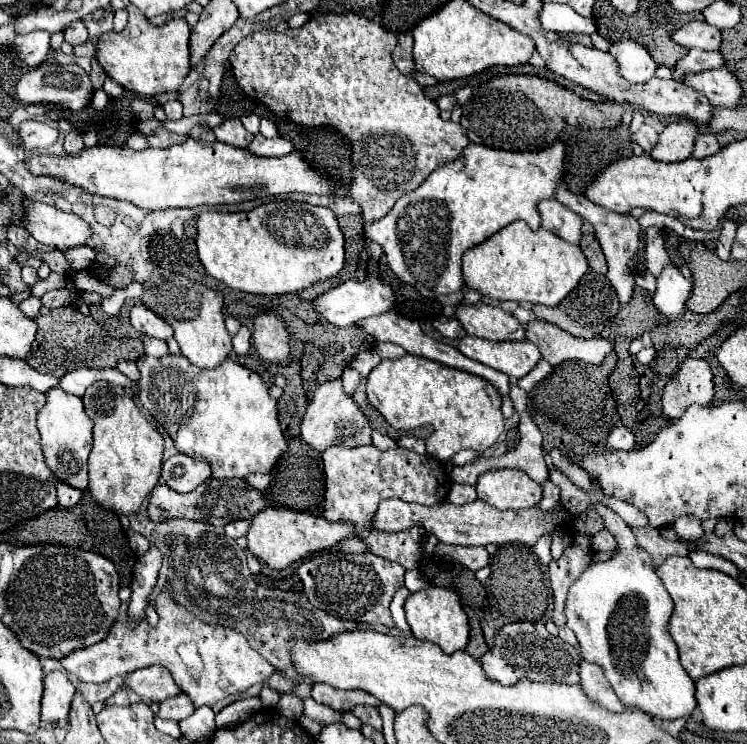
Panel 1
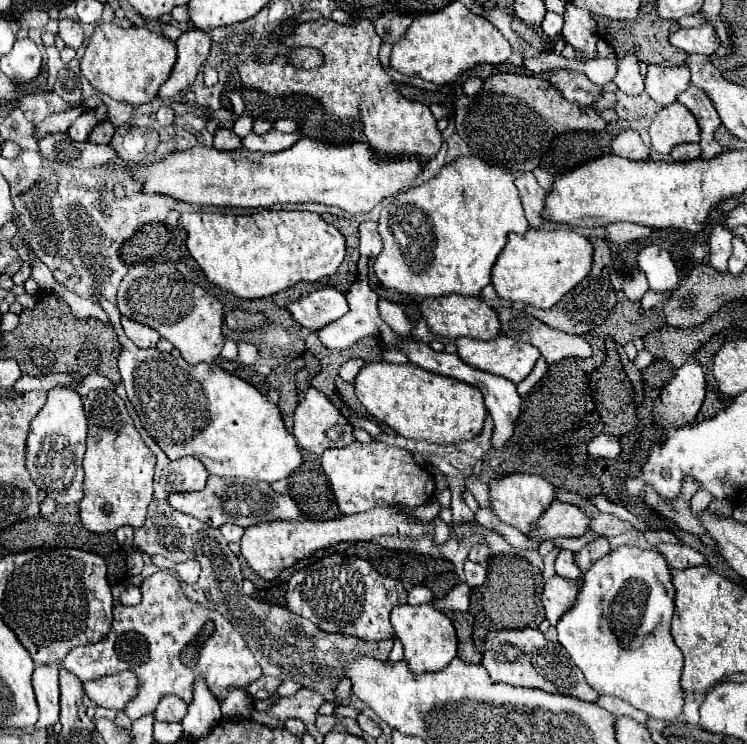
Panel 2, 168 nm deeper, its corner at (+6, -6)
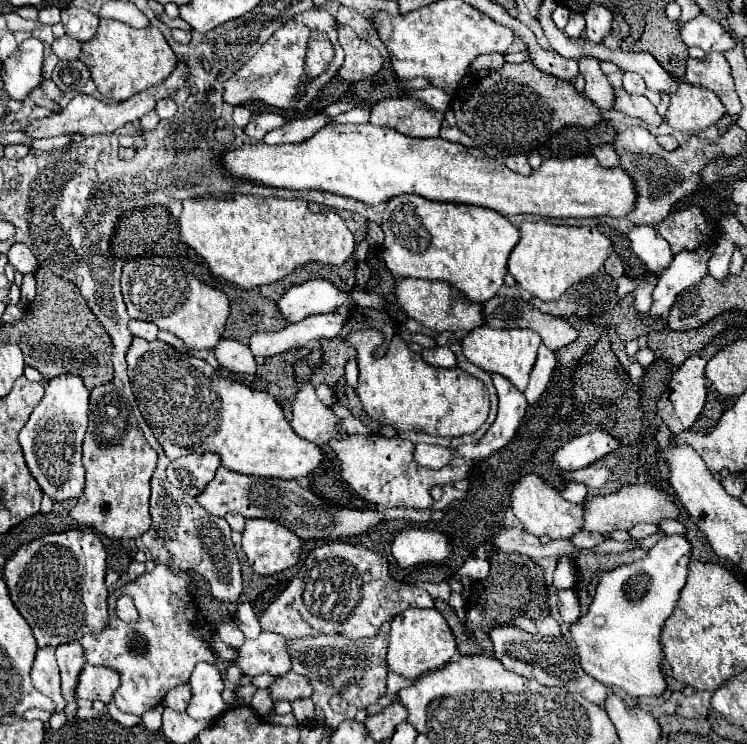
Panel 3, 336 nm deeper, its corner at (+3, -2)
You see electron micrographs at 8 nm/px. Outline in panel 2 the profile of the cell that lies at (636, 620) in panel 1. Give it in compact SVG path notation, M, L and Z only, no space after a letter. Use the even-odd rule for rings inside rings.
M616 546L606 556L602 556L598 562L594 562L590 566L590 570L584 574L582 586L578 590L578 596L576 596L574 606L566 614L562 614L562 618L556 624L558 642L566 648L566 652L574 660L574 664L586 676L586 682L598 694L608 694L608 696L622 698L624 702L632 704L634 708L646 712L650 718L656 718L656 720L674 720L674 718L678 718L682 714L682 708L684 708L684 690L680 686L680 670L682 670L682 660L684 658L682 658L680 648L674 644L674 640L670 636L670 620L672 620L672 614L674 614L674 586L672 586L672 578L670 578L670 566L666 564L664 556L660 552L656 552L656 550L642 550L638 546Z

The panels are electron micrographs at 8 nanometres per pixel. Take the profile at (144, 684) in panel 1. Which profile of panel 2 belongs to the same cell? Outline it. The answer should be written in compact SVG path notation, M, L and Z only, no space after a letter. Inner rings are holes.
M124 670L108 678L84 682L84 690L88 698L94 700L98 706L122 710L126 702L130 702L130 698L138 694L138 678L132 670Z

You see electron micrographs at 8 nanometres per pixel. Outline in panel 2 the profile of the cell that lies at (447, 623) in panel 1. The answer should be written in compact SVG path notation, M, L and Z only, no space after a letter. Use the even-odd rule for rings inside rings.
M432 602L410 606L402 604L390 612L390 622L394 626L394 634L404 644L404 658L414 674L418 672L438 672L446 668L456 656L456 630L446 614L434 608Z

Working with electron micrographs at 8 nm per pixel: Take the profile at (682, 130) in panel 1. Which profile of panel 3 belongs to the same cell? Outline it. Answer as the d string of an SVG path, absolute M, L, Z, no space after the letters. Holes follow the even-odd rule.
M681 82L681 86L671 94L665 122L671 124L671 128L687 134L701 134L723 114L725 106L721 106L721 100L717 98L717 94L713 94L713 90Z

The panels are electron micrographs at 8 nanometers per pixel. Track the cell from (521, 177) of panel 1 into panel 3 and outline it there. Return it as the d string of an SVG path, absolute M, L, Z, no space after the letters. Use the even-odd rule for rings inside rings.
M415 194L387 202L381 228L385 232L383 260L399 278L445 280L469 302L483 304L503 286L507 258L519 242L519 228L505 216L481 206L433 202Z

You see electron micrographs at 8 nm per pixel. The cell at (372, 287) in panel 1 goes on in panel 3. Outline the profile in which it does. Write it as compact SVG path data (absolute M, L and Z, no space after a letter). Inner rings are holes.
M307 280L303 284L295 284L277 300L277 306L287 322L299 322L311 314L327 314L341 304L351 306L351 296L337 290L327 280Z

